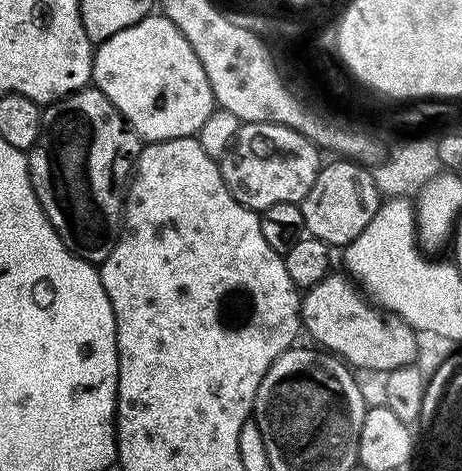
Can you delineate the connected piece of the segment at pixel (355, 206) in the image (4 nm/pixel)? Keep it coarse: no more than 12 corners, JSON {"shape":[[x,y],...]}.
{"shape":[[322,164],[299,204],[308,236],[344,247],[379,206],[370,170]]}

